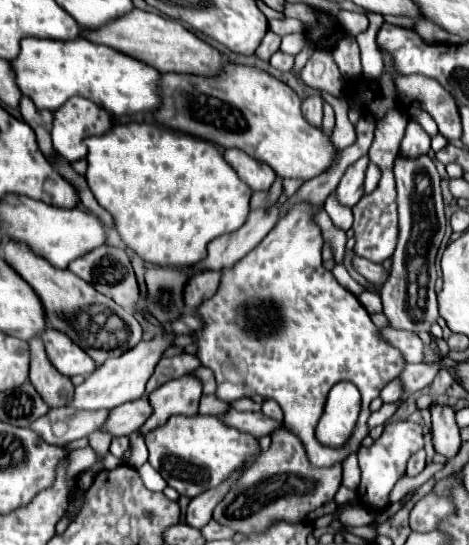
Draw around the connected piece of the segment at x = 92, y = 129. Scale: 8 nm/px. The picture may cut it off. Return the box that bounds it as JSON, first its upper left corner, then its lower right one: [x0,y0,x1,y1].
[52,96,112,162]

